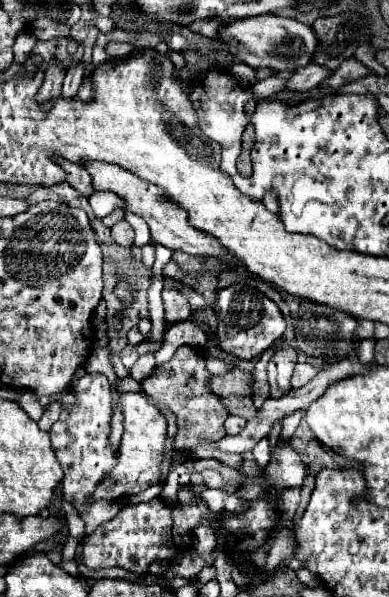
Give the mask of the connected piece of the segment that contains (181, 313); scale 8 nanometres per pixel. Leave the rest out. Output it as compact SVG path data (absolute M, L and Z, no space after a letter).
M165 289L165 317L169 321L181 321L181 319L187 319L191 315L191 307L189 307L189 301L187 301L187 295L183 295L181 291L173 291L173 289Z

